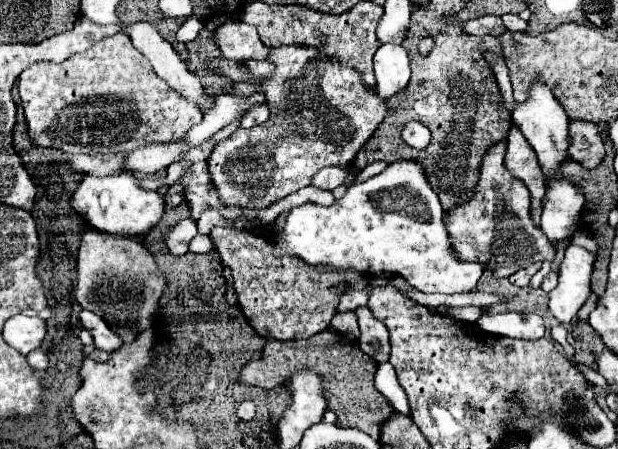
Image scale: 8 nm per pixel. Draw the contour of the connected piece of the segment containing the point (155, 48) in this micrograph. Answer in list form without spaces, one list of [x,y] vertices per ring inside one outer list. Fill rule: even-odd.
[[[119,21],[119,26],[127,29],[133,46],[149,59],[149,63],[153,65],[153,69],[155,69],[155,73],[157,73],[159,77],[163,77],[169,85],[177,87],[181,95],[185,95],[187,99],[191,99],[193,103],[197,103],[203,113],[213,107],[213,99],[209,99],[209,97],[203,93],[203,87],[201,87],[201,83],[199,83],[199,77],[195,77],[195,75],[189,73],[189,69],[185,67],[185,63],[183,63],[181,57],[177,55],[177,51],[173,49],[173,45],[171,45],[169,41],[165,41],[150,23],[138,22],[138,24],[132,25],[131,23]]]

